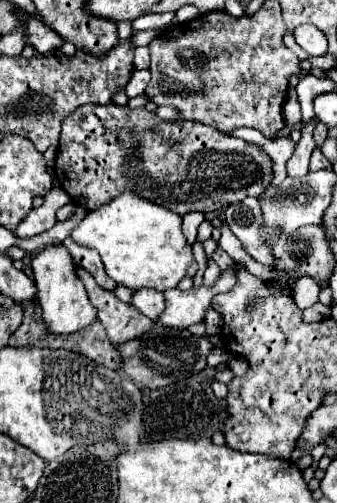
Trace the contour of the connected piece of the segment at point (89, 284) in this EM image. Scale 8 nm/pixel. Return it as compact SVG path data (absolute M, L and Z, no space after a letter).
M78 268L78 276L82 278L88 298L92 306L98 310L98 320L104 324L106 334L114 346L120 346L128 340L144 336L148 330L152 330L152 320L148 320L144 314L136 312L130 304L118 300L112 292L100 288L88 272Z

